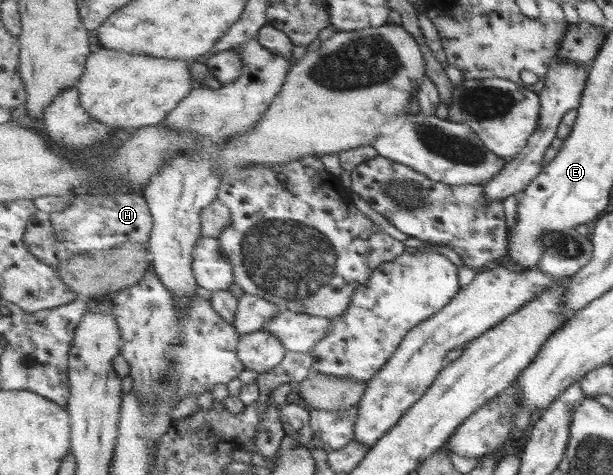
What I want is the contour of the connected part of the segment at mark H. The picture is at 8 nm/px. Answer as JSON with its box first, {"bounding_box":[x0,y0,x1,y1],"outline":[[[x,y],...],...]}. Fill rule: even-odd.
{"bounding_box":[24,191,154,269],"outline":[[[119,191],[112,195],[91,195],[89,192],[74,197],[65,211],[49,213],[40,209],[28,223],[24,240],[39,261],[59,269],[73,257],[85,256],[89,251],[121,247],[128,241],[150,245],[154,228],[154,215],[145,195]]]}

